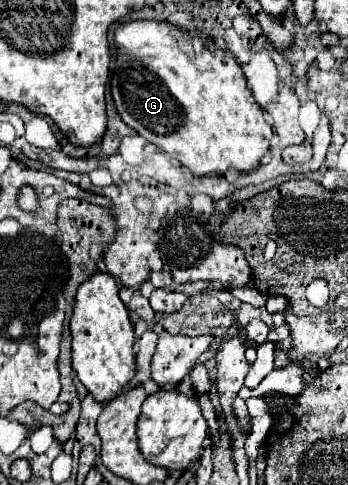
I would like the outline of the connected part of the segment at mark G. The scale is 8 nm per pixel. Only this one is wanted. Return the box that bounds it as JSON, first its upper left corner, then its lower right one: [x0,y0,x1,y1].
[110,21,274,175]

